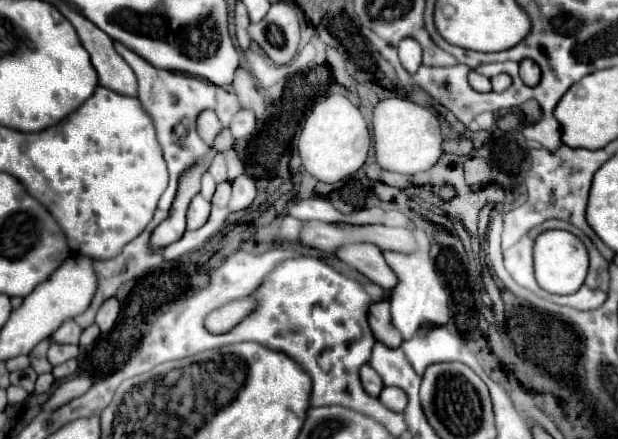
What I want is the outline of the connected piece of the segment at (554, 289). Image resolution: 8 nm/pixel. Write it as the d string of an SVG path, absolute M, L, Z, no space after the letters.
M545 231L535 239L535 277L539 287L543 287L549 293L557 293L557 295L567 295L567 293L575 293L585 277L587 277L587 269L589 269L589 255L587 255L587 247L583 245L583 241L569 233L569 231Z

